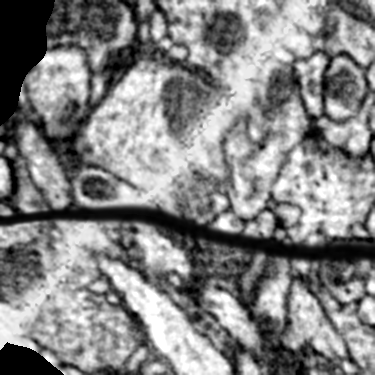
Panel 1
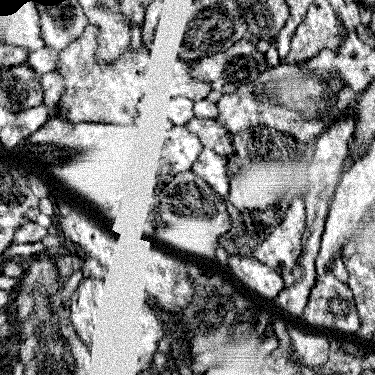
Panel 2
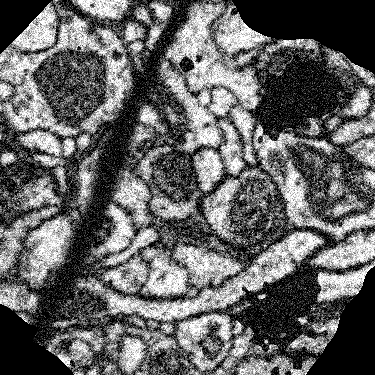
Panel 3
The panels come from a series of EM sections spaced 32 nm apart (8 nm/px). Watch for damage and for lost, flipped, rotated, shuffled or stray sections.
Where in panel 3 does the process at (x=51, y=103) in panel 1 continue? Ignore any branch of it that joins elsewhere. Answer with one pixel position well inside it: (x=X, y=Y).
(x=48, y=249)

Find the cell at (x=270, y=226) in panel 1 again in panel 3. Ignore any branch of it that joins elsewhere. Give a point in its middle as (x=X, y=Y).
(x=231, y=150)

